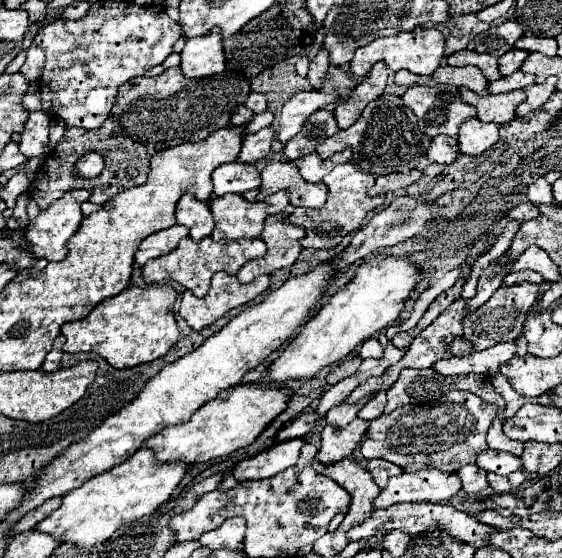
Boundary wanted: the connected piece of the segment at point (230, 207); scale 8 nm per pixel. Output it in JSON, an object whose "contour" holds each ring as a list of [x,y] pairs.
{"contour":[[[278,191],[270,195],[266,201],[246,201],[242,195],[226,195],[220,199],[210,201],[210,209],[216,221],[216,229],[212,239],[226,241],[226,239],[254,239],[260,237],[264,219],[272,213],[284,211],[290,203],[288,193]]]}

